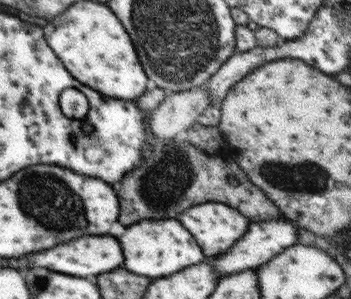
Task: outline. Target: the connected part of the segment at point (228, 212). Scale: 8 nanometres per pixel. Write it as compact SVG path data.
M215 201L196 204L184 210L178 220L194 236L204 256L224 254L250 225L250 220L236 208Z

